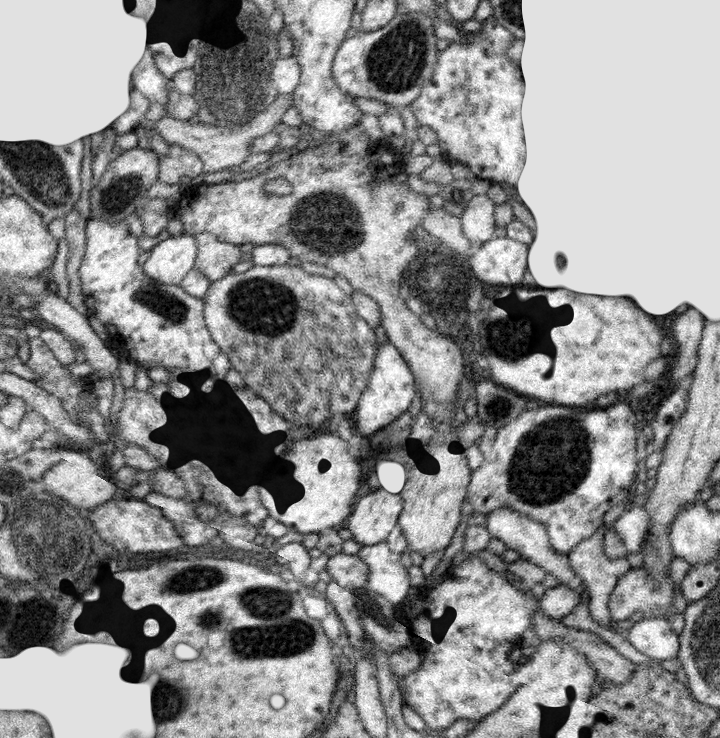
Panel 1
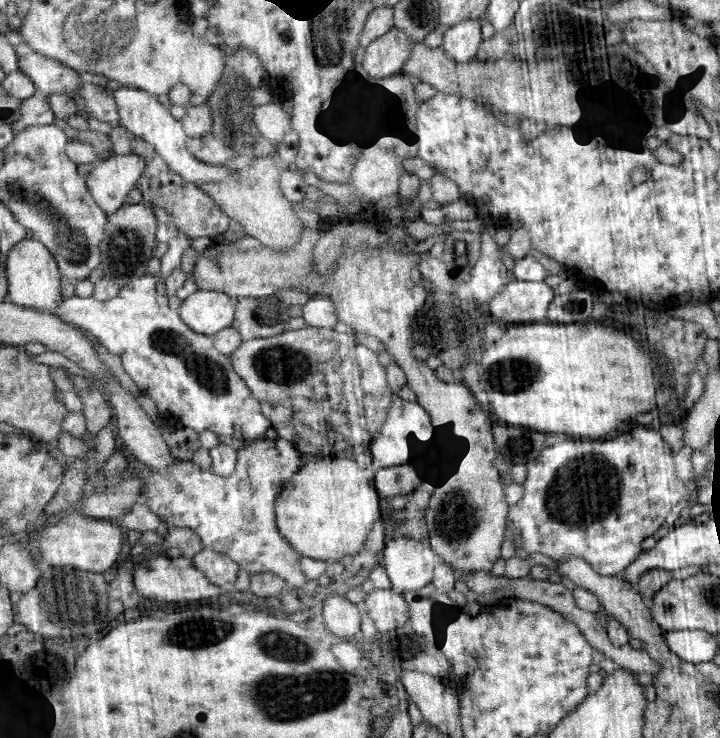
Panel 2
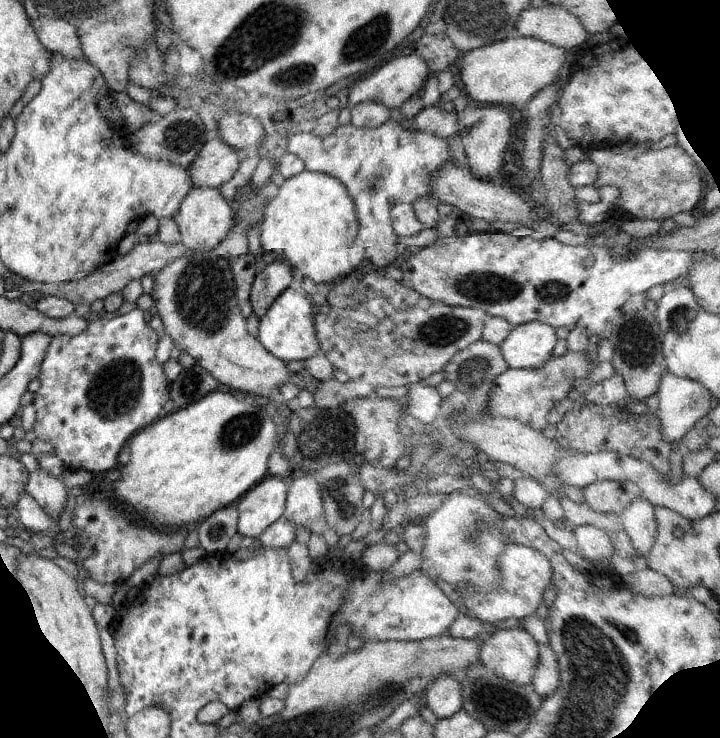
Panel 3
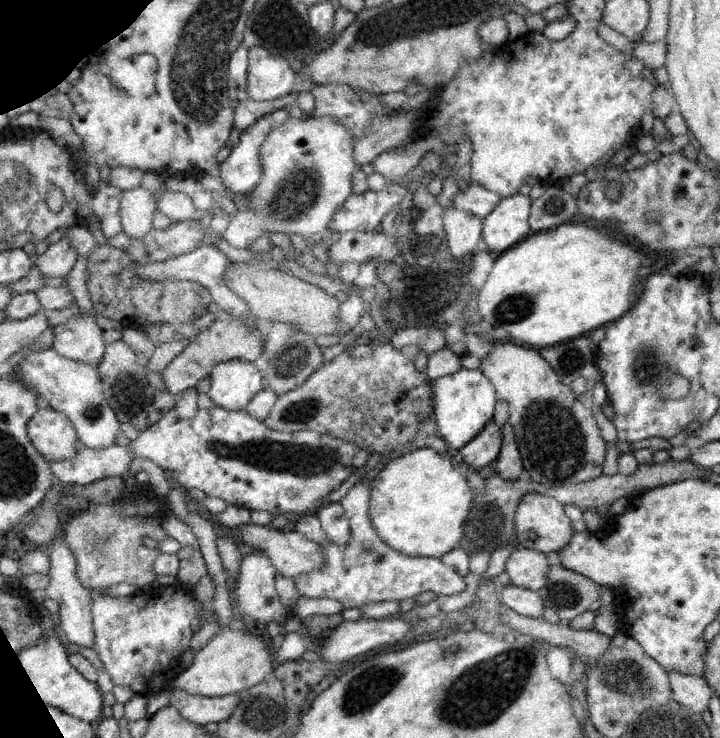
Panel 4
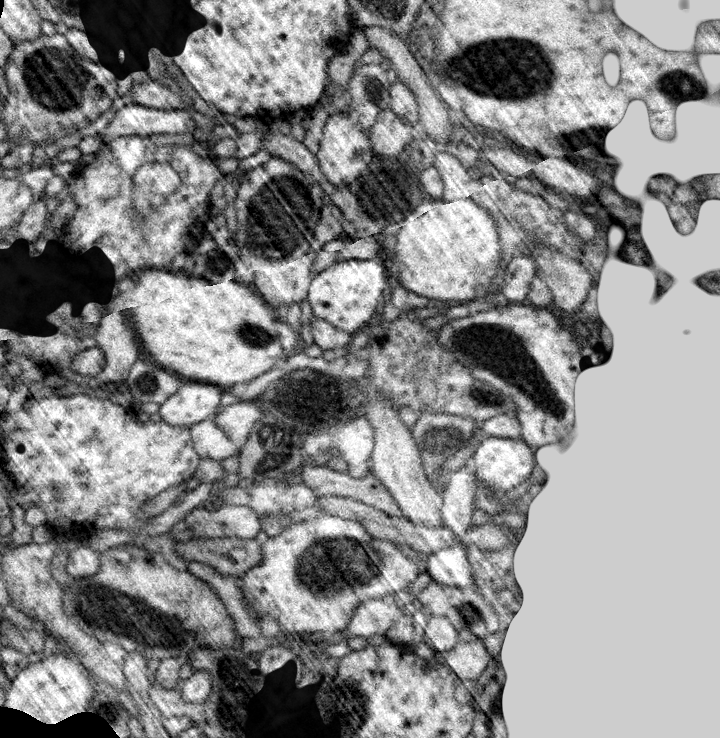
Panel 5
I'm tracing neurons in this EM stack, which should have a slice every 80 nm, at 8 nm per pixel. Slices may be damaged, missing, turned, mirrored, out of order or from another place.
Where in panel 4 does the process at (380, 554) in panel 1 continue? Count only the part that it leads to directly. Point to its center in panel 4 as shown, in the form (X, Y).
(672, 557)

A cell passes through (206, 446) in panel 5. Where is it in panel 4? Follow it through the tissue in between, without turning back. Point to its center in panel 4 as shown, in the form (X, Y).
(476, 200)

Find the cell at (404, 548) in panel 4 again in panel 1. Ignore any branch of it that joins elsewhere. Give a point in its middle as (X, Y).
(311, 489)

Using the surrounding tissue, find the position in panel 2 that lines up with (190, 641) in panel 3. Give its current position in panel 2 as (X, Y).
(655, 230)

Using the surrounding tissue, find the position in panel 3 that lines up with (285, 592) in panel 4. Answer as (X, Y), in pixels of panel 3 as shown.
(451, 138)

